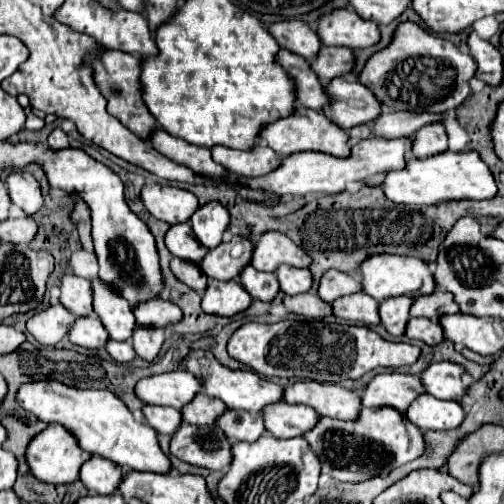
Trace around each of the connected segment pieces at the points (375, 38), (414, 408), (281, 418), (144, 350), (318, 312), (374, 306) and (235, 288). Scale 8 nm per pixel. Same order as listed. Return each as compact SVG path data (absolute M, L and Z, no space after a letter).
M340 9L324 15L318 23L318 35L324 45L364 49L380 41L374 21L364 21L354 9Z
M420 395L406 411L406 417L420 429L456 429L466 413L458 401L440 401L432 395Z
M286 401L268 405L262 417L266 431L278 439L302 437L304 433L308 433L308 429L312 429L320 421L320 415L312 407L290 405Z
M138 327L134 329L134 335L132 335L132 343L138 357L142 357L148 363L154 361L162 353L164 339L166 337L162 329L148 329L148 327Z
M300 293L300 295L286 295L284 297L284 305L296 313L296 315L304 315L304 317L314 317L314 319L320 319L320 317L328 317L332 315L332 305L322 301L318 295L314 293Z
M366 293L340 297L332 305L334 305L336 317L348 319L348 321L360 321L364 325L380 325L380 315L378 315L380 303L374 297L368 297Z
M208 279L208 289L202 299L204 313L218 317L232 317L252 305L250 293L236 281L212 281Z

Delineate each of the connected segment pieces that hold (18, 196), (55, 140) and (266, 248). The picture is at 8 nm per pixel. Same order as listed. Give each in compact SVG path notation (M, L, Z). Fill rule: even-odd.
M14 171L6 177L6 187L12 203L18 205L26 215L34 215L44 207L44 195L40 183L28 171Z
M56 127L48 137L48 145L52 149L64 149L64 147L68 147L68 135L60 127Z
M268 231L260 237L254 249L252 265L258 271L276 271L280 265L292 265L292 267L310 267L312 257L304 253L298 245L292 243L290 237L278 231Z

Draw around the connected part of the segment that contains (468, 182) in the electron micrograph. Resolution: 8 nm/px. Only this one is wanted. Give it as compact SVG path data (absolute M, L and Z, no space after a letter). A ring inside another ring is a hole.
M446 151L428 159L408 157L408 165L400 171L386 173L384 193L394 203L404 205L438 205L444 201L462 201L462 199L492 199L496 195L496 181L488 165L480 159L476 151L454 153Z

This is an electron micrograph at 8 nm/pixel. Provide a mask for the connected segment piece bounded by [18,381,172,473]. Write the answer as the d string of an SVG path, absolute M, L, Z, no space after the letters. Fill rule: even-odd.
M34 381L20 387L18 403L26 411L34 413L40 421L64 425L76 435L84 451L110 459L124 471L168 473L172 469L170 459L158 445L156 431L146 423L138 423L130 409L114 393L74 389L58 381Z

